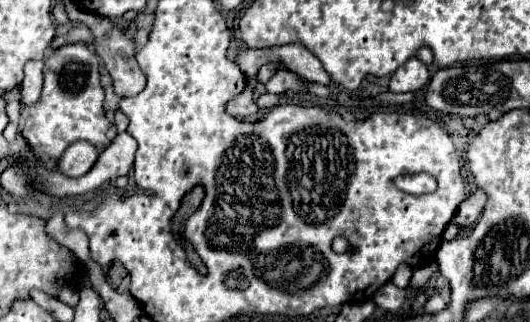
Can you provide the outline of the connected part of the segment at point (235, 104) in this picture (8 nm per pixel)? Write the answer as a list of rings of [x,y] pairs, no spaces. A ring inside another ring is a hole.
[[[245,87],[245,91],[241,95],[237,95],[237,99],[233,99],[229,105],[227,105],[227,113],[237,117],[237,119],[245,119],[249,115],[255,115],[257,113],[257,105],[253,101],[253,89],[251,87]]]

